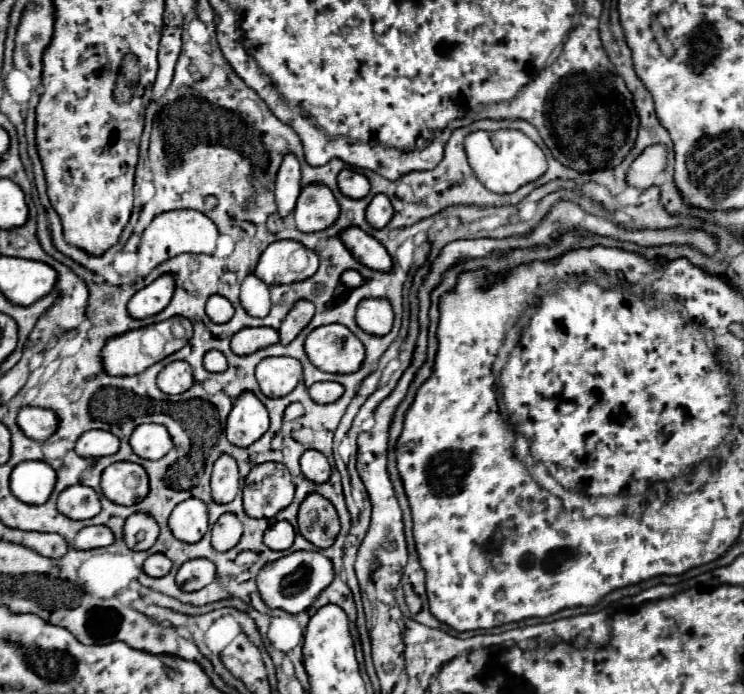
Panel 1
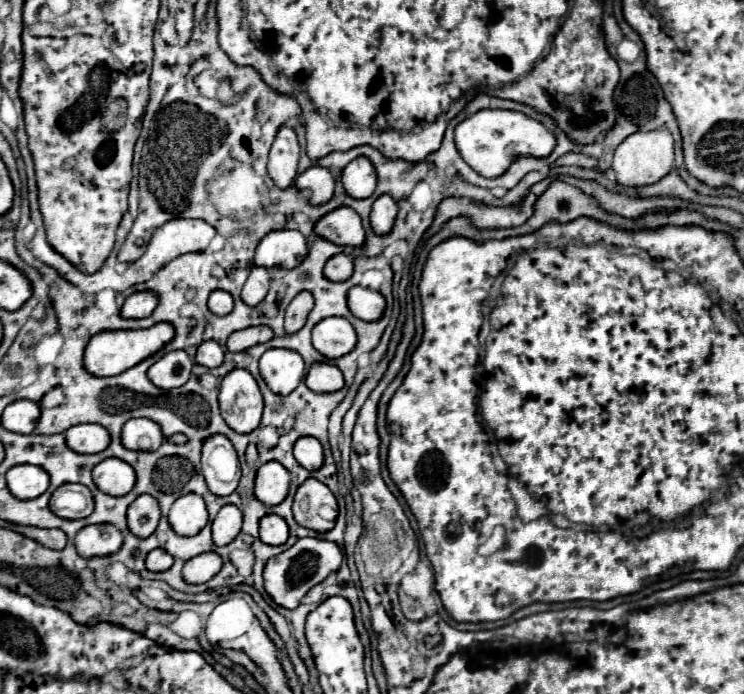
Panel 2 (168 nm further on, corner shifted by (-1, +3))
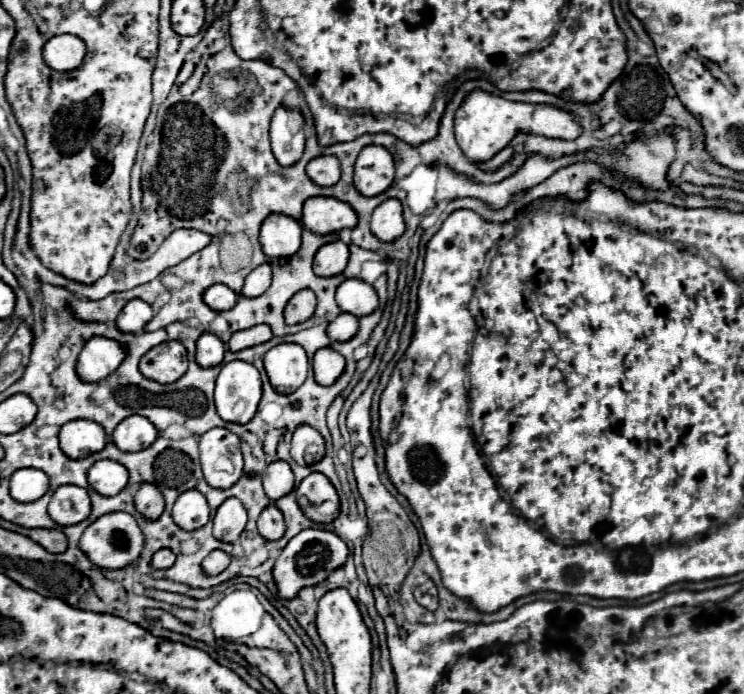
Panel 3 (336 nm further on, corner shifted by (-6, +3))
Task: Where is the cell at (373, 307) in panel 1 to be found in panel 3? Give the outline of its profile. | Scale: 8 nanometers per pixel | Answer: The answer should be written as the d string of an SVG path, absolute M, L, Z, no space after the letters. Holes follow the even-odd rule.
M346 278L336 288L336 302L342 312L350 312L354 316L372 314L378 308L376 290L358 278Z

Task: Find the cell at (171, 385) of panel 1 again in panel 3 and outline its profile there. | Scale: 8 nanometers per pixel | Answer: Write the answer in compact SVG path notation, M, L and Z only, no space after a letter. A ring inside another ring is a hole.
M176 340L162 342L162 344L150 348L140 358L140 372L146 378L160 382L160 384L176 382L186 370L188 370L186 348Z

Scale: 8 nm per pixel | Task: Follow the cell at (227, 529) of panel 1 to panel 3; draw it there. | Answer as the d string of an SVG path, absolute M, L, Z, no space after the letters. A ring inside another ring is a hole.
M228 498L214 514L214 536L220 542L236 542L246 526L246 508L238 498Z

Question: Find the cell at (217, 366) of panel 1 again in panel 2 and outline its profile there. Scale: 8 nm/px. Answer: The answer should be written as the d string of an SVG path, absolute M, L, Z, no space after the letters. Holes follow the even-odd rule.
M209 340L209 342L203 342L197 350L197 364L201 366L207 366L207 368L217 368L223 364L223 356L225 356L225 350L221 344Z

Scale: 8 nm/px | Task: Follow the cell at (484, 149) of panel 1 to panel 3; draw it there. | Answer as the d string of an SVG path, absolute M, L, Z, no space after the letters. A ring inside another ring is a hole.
M480 88L466 94L464 102L456 110L454 116L454 134L456 142L460 144L462 152L478 162L490 160L496 152L500 152L508 142L514 138L516 130L542 134L548 138L562 138L562 140L574 140L580 136L582 126L570 114L568 110L550 106L550 104L526 104L526 102L512 102L502 96L494 96L490 92L484 92Z

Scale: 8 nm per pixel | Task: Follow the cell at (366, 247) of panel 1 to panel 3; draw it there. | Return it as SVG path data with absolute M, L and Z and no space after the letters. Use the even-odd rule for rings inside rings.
M312 196L302 208L302 226L316 234L340 232L342 228L356 226L356 212L336 198Z

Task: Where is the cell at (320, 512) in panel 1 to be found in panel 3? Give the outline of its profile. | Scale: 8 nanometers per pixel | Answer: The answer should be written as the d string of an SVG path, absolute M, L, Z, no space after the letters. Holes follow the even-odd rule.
M312 472L300 482L296 490L296 502L302 508L302 512L314 522L332 522L338 516L338 512L326 516L326 514L320 514L318 510L322 502L338 502L338 494L334 486L320 472Z

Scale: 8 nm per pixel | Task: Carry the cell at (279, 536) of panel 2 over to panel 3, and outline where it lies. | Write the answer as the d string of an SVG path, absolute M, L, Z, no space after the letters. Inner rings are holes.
M270 504L262 510L262 514L258 516L258 532L266 538L266 540L278 540L280 536L284 536L286 526L284 526L284 518L282 512Z

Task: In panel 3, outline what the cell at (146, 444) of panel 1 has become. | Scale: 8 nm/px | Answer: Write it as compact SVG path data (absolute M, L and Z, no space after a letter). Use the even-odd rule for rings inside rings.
M128 416L124 418L112 432L112 442L122 452L138 452L148 448L158 436L154 424L144 416Z

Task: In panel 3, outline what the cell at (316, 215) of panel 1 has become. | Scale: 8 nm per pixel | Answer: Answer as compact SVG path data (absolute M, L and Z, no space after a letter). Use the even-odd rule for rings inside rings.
M318 156L308 162L306 174L318 186L332 186L340 180L340 162L336 156Z

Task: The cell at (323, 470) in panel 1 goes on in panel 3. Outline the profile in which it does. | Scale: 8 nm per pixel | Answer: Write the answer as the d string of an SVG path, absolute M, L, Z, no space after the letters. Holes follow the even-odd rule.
M300 424L292 436L292 458L300 466L312 466L324 458L324 438L308 424Z

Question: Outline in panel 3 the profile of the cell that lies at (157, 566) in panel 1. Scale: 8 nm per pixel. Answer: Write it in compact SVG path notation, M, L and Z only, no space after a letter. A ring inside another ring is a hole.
M162 548L162 550L158 550L158 552L154 554L152 566L154 566L154 568L170 568L170 566L174 564L174 560L176 560L174 552L168 550L168 548Z

